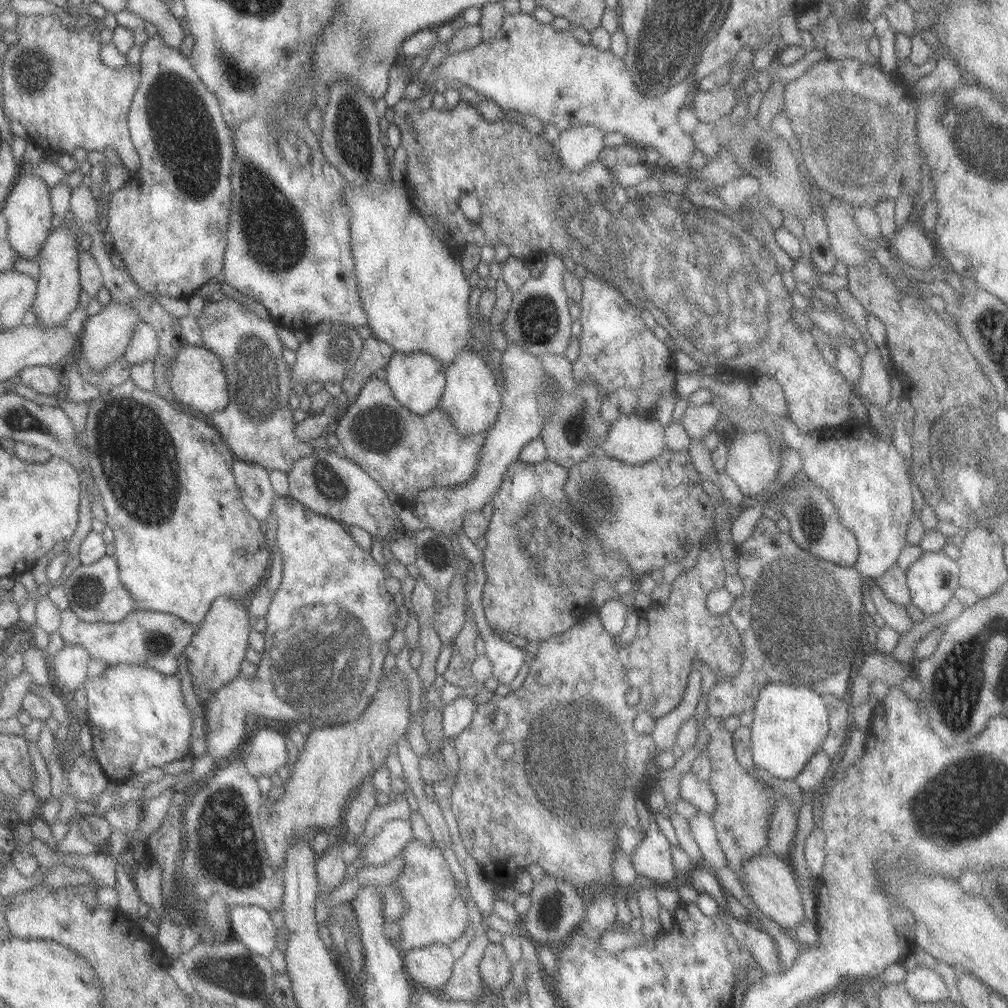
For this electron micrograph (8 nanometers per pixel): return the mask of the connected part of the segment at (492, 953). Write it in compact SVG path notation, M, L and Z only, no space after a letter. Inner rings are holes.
M488 942L478 962L477 972L482 985L496 998L510 979L511 964L499 943Z

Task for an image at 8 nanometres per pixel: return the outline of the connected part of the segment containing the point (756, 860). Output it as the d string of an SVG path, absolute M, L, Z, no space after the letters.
M764 850L757 856L748 858L741 865L741 874L743 874L743 879L739 881L739 884L752 907L759 910L771 922L778 924L782 930L792 933L797 924L806 919L799 895L799 881L786 857L783 858Z

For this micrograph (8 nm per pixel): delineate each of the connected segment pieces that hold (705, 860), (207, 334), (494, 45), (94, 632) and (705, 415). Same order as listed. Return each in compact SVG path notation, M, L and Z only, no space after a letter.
M698 812L693 818L687 818L687 831L697 844L701 859L697 862L704 869L715 871L727 867L710 815Z
M228 297L214 303L206 301L201 313L194 319L200 330L202 347L212 352L223 365L227 393L229 393L229 403L226 408L205 416L206 422L219 434L219 438L233 457L261 466L268 472L280 471L287 474L295 460L309 456L314 448L306 442L297 440L293 434L297 420L292 415L293 410L287 402L293 385L290 380L290 368L281 358L284 346L275 333L275 323L270 319L257 317L254 311L247 310L247 307Z
M505 13L498 34L489 43L475 44L473 48L465 48L457 54L442 58L441 63L434 68L436 78L442 78L449 85L459 82L489 98L507 112L518 116L533 116L542 125L553 124L559 132L573 125L585 124L592 124L603 135L618 132L641 151L654 148L666 164L681 171L686 171L686 160L694 149L690 135L684 133L676 121L677 113L686 106L695 89L692 78L676 82L659 96L642 96L634 87L630 72L623 65L621 57L590 45L583 46L570 29L559 30L552 24L541 24L529 13Z
M67 608L60 609L60 623L56 631L64 645L82 646L90 660L100 660L107 667L136 664L161 675L177 676L177 656L188 645L195 628L172 614L147 610L132 610L116 623L88 623L79 620Z
M709 402L701 405L690 404L680 419L681 426L690 440L697 441L712 431L717 422L717 416L719 413Z

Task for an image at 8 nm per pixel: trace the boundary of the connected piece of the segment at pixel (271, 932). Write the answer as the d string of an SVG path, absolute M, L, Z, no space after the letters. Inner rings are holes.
M235 906L228 912L231 939L238 941L250 954L267 958L276 946L276 928L270 914L261 908Z

